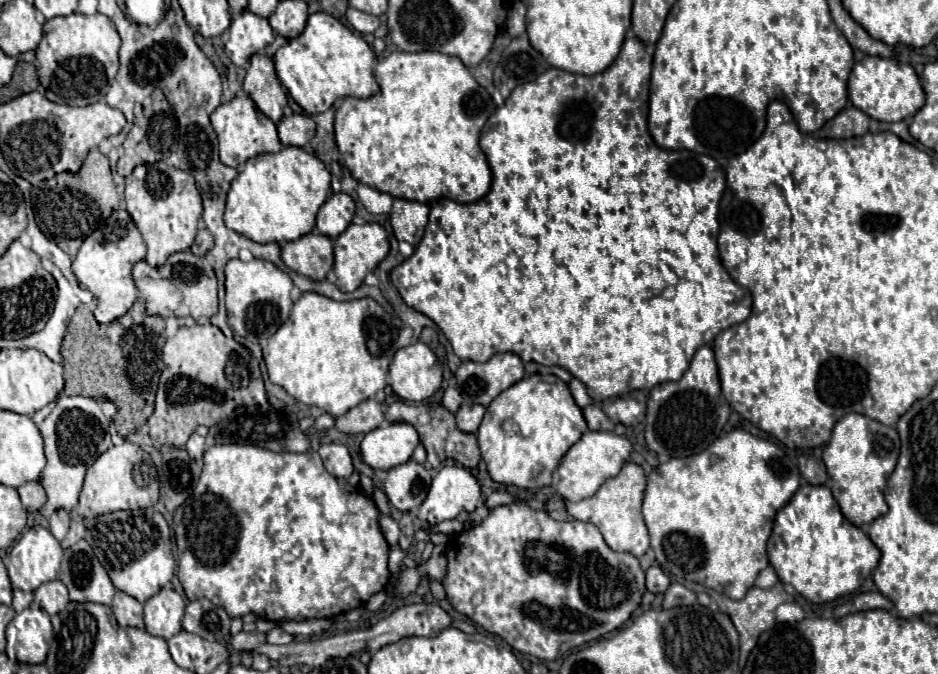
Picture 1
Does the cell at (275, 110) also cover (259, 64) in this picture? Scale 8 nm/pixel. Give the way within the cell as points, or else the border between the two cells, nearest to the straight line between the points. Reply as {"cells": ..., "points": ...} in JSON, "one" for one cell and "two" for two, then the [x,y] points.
{"cells":"one","points":[[268,73]]}

